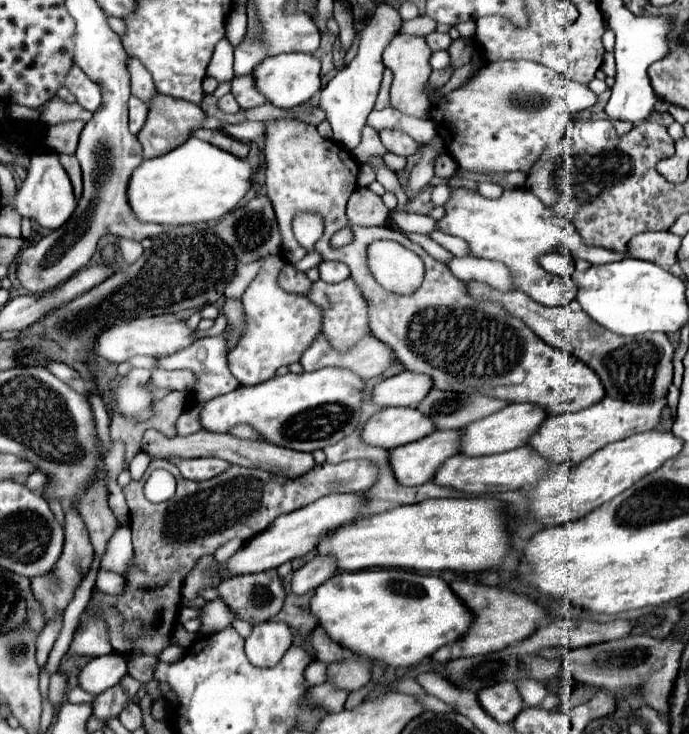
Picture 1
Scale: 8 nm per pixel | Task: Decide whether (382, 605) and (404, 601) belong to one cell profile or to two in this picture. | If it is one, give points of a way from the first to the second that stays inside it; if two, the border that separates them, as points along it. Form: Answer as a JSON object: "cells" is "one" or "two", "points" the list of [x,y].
{"cells":"one","points":[[393,606]]}

